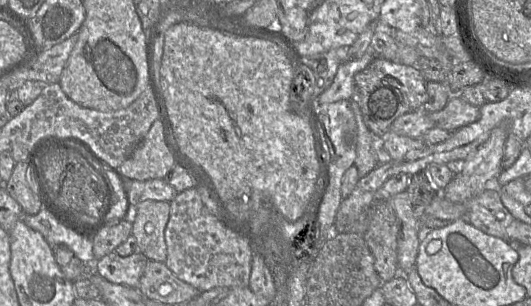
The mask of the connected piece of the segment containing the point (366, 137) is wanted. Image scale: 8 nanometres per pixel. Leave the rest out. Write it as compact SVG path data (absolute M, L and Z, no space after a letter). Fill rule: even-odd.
M353 100L349 102L357 125L357 146L354 164L358 169L358 175L361 179L375 169L379 162L375 152L374 135L366 127L357 102Z

